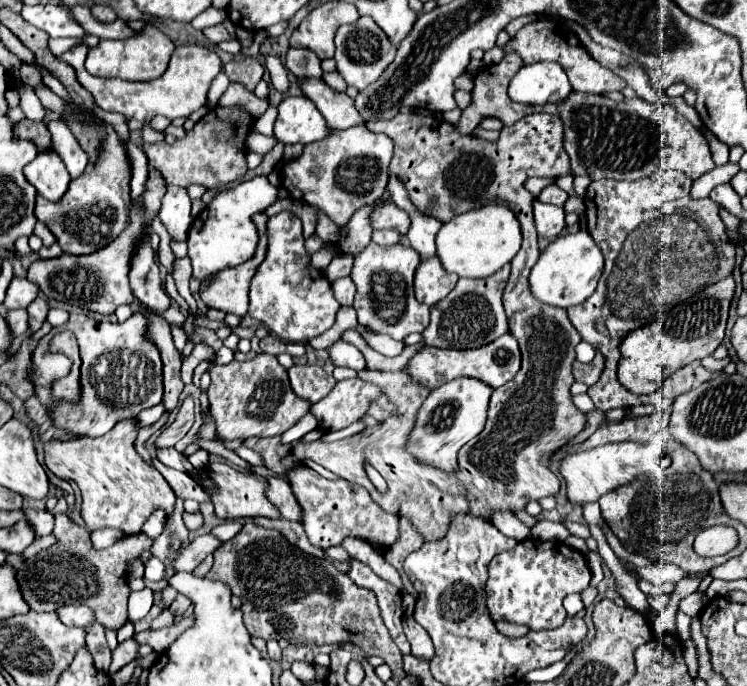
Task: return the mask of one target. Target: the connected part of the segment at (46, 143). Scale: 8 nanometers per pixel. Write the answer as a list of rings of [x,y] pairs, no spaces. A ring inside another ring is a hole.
[[[31,120],[17,122],[17,126],[15,126],[15,136],[17,136],[17,138],[31,140],[37,148],[51,150],[51,134],[49,134],[49,130],[45,128],[43,122],[31,122]]]

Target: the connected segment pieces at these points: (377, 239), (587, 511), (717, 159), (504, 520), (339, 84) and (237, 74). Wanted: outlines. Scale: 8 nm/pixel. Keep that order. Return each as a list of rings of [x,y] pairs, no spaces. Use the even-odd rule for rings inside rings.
[[[373,230],[371,240],[375,244],[381,244],[381,246],[391,246],[391,244],[401,242],[401,236],[395,230]]]
[[[585,504],[583,506],[583,518],[589,524],[601,524],[603,518],[601,518],[601,512],[599,512],[599,504]]]
[[[707,132],[707,134],[705,134],[705,138],[707,138],[709,146],[711,146],[711,152],[713,152],[713,162],[715,162],[717,166],[725,164],[725,162],[729,160],[729,146],[725,146],[723,142],[719,142],[719,140],[717,140],[711,132]]]
[[[505,510],[493,512],[493,514],[491,514],[491,522],[493,522],[495,528],[499,528],[501,534],[505,534],[505,536],[509,536],[509,538],[515,538],[517,542],[519,542],[519,540],[525,540],[525,538],[531,534],[529,528],[527,528],[521,520],[515,518],[515,514],[505,512]]]
[[[339,72],[325,74],[325,76],[323,76],[323,80],[325,80],[325,84],[327,84],[331,90],[335,90],[335,92],[345,92],[345,90],[347,90],[347,84],[345,84],[345,80],[341,78],[341,74],[339,74]]]
[[[241,58],[223,64],[223,72],[229,76],[229,80],[243,84],[249,92],[253,92],[257,82],[263,78],[263,70],[265,68],[257,58]]]

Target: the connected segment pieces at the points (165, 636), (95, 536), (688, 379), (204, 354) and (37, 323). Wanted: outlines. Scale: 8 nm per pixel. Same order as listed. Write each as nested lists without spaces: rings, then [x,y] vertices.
[[[193,614],[185,620],[174,623],[169,628],[161,628],[161,630],[145,630],[141,634],[135,634],[135,640],[139,640],[139,644],[149,644],[155,648],[155,652],[165,652],[175,640],[177,636],[182,634],[187,628],[191,627],[194,622]]]
[[[101,528],[101,530],[91,532],[91,542],[95,548],[107,548],[119,538],[123,538],[123,532],[115,530],[115,528]]]
[[[691,366],[681,368],[679,372],[671,374],[671,376],[665,380],[665,384],[663,384],[663,388],[661,388],[659,392],[661,392],[663,398],[665,398],[665,396],[667,396],[667,398],[675,398],[677,394],[687,392],[689,388],[693,388],[693,370],[691,370]]]
[[[199,342],[199,344],[193,348],[191,356],[183,360],[181,378],[183,378],[183,382],[185,382],[185,384],[191,384],[191,382],[193,382],[193,370],[195,370],[203,360],[207,360],[207,362],[211,362],[211,364],[213,364],[213,360],[215,360],[215,350],[213,350],[211,346],[207,346],[207,344]]]
[[[37,298],[37,300],[33,300],[31,302],[31,306],[27,308],[27,312],[29,312],[29,328],[33,330],[33,332],[37,332],[41,326],[43,326],[43,322],[47,320],[47,312],[49,312],[49,304],[47,304],[47,300],[45,298]]]

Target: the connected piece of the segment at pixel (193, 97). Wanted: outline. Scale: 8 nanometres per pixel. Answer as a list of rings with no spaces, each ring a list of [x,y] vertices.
[[[189,44],[189,46],[175,48],[169,68],[155,80],[149,80],[149,82],[123,82],[119,78],[101,80],[101,78],[91,76],[83,66],[87,50],[89,50],[87,46],[75,46],[75,48],[67,50],[65,54],[61,54],[59,60],[71,64],[77,70],[79,84],[95,98],[95,104],[99,108],[109,110],[109,112],[121,112],[127,118],[131,132],[141,130],[143,122],[149,122],[157,114],[161,114],[169,120],[187,118],[191,112],[205,106],[207,90],[209,90],[213,78],[221,72],[221,60],[213,50],[209,50],[205,46]]]

